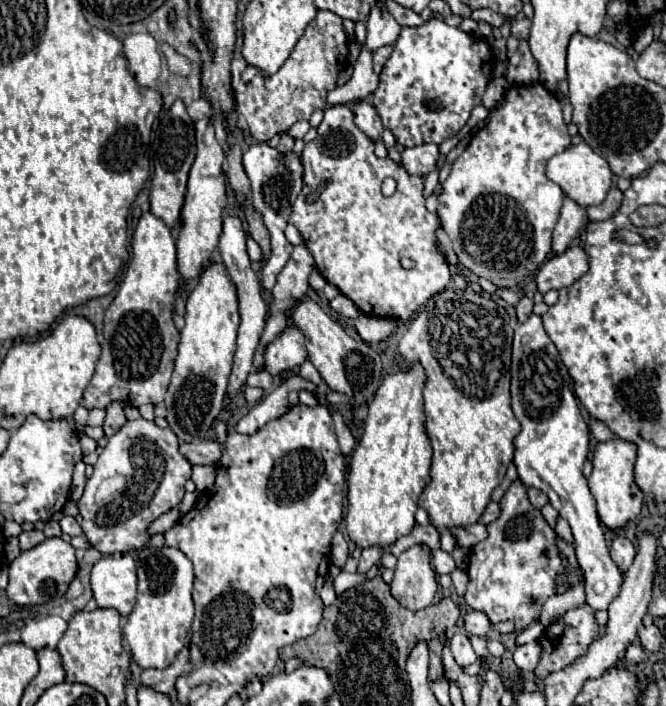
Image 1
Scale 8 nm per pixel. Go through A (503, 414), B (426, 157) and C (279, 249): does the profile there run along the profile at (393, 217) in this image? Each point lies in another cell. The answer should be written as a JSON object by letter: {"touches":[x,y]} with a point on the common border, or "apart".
{"A":{"touches":[427,301]},"B":{"touches":[410,173]},"C":{"touches":[300,191]}}

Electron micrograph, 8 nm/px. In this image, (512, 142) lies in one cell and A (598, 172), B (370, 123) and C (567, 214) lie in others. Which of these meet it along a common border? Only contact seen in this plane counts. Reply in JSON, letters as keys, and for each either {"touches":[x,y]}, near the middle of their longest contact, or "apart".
{"A":{"touches":[547,174]},"B":"apart","C":{"touches":[555,224]}}

